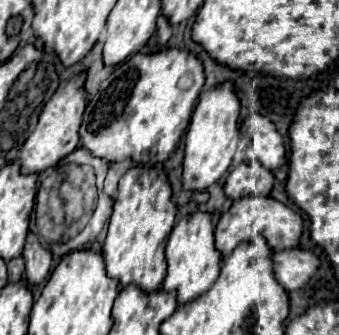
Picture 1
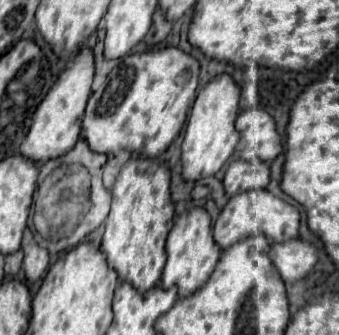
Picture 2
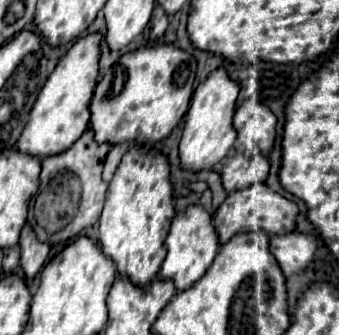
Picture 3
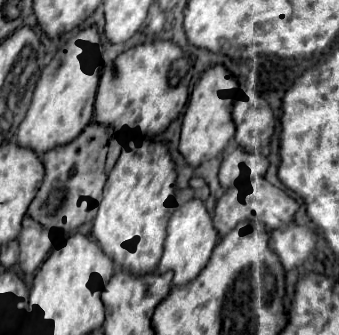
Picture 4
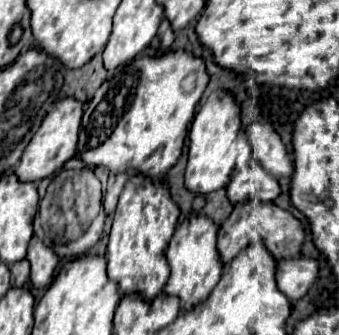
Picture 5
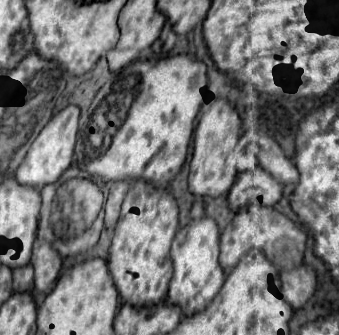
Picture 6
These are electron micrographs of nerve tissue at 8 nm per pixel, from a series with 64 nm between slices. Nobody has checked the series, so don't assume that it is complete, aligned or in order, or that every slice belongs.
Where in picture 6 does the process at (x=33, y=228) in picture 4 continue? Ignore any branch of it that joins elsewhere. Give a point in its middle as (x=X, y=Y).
(x=47, y=262)

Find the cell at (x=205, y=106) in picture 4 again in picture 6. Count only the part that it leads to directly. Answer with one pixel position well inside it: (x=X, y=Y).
(x=213, y=174)

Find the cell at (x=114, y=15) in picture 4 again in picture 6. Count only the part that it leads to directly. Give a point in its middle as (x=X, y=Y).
(x=141, y=25)

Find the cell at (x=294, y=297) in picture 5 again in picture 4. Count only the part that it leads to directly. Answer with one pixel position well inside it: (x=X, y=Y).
(x=294, y=244)

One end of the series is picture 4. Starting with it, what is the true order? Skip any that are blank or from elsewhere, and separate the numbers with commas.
4, 3, 2, 1, 5, 6

